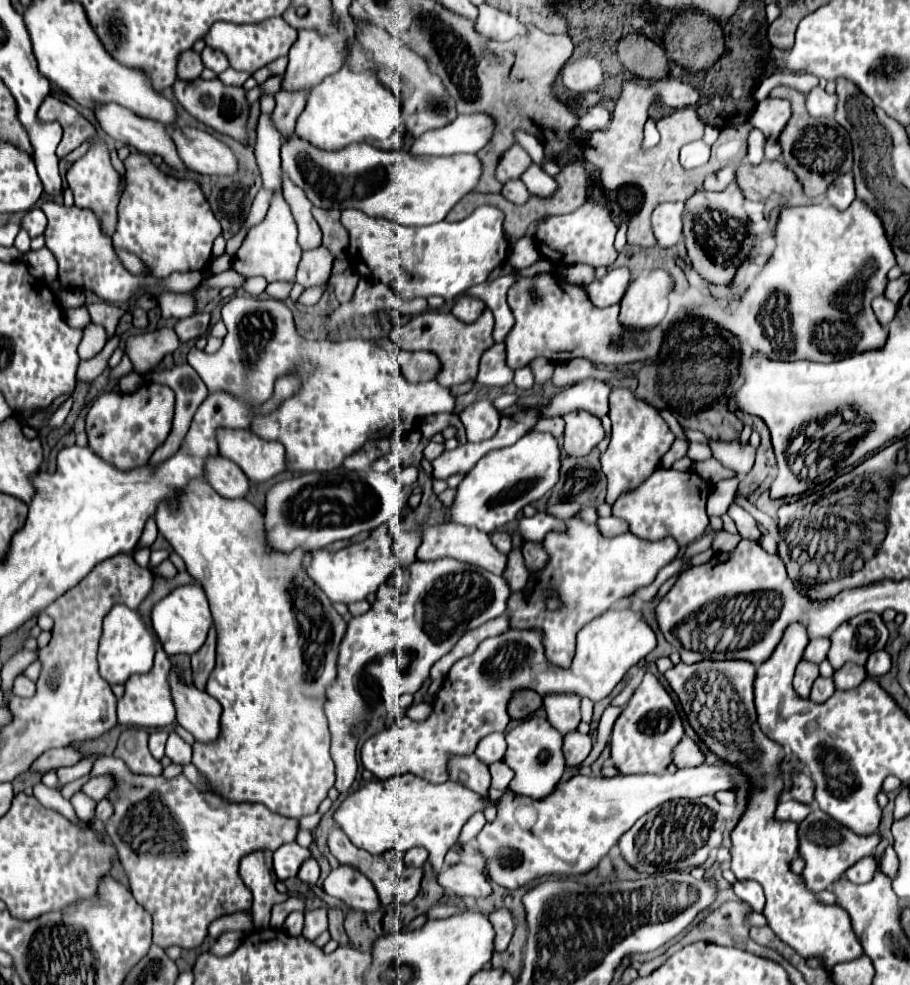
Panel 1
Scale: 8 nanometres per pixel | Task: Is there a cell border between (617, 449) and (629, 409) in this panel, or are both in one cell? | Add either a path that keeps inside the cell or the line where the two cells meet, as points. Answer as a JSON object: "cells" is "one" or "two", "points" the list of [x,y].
{"cells":"one","points":[[632,429]]}

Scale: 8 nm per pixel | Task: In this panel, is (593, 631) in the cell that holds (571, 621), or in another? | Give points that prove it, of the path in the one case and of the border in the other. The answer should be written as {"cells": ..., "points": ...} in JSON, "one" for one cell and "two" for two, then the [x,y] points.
{"cells":"two","points":[[571,665],[575,654],[578,632],[588,622],[594,620],[594,618],[605,614],[610,608],[620,605]]}

